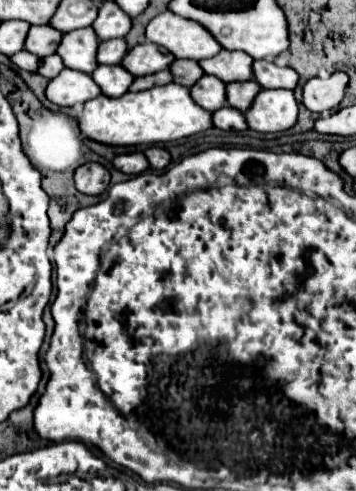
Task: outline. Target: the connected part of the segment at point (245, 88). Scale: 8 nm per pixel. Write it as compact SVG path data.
M244 81L244 83L228 83L226 85L226 101L230 107L238 111L246 111L256 95L260 93L260 85L256 81Z

